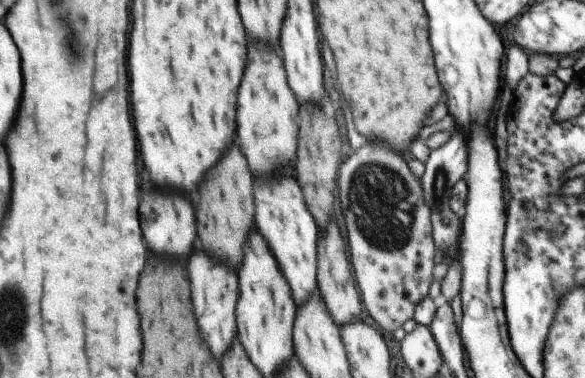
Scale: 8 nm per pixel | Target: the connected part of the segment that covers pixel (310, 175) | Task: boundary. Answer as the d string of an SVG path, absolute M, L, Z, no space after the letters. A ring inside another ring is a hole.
M300 105L300 149L296 149L296 161L294 161L294 169L296 169L296 179L298 185L304 193L304 201L306 207L312 215L314 221L320 221L322 233L326 229L326 223L332 219L330 217L330 209L332 209L332 201L334 201L334 187L338 183L336 173L340 173L338 169L338 161L340 159L340 131L336 127L336 121L330 117L326 117L322 113L322 107L316 105Z

